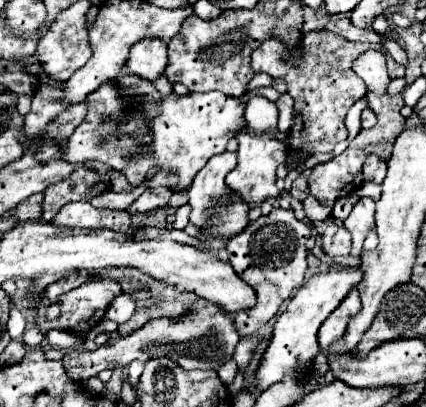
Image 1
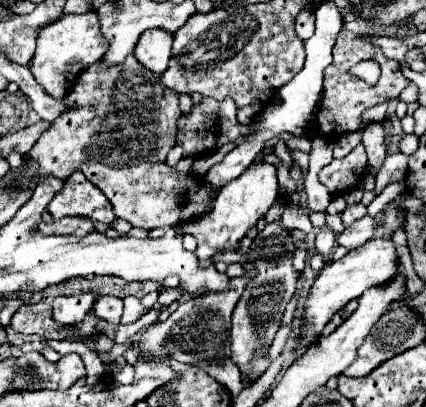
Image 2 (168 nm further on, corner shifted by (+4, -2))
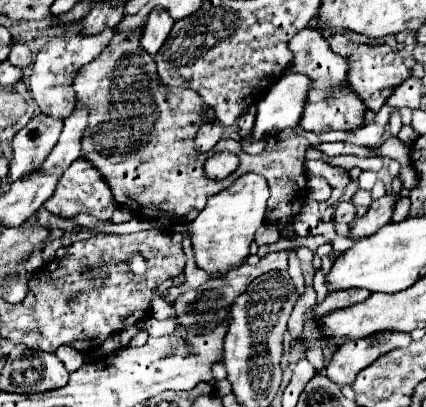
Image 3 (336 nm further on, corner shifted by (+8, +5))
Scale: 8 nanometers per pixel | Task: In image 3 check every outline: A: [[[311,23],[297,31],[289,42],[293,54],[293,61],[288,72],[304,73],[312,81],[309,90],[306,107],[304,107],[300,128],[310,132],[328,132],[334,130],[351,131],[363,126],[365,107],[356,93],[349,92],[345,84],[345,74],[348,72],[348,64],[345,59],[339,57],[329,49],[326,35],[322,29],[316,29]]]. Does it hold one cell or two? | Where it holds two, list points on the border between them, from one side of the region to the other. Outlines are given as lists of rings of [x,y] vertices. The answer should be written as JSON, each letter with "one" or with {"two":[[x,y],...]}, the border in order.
{"A":"one"}

